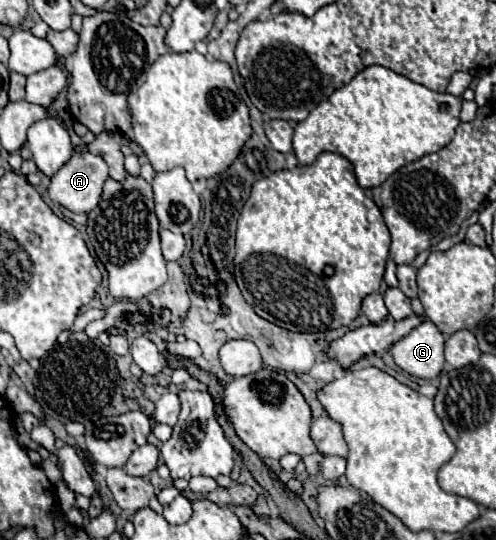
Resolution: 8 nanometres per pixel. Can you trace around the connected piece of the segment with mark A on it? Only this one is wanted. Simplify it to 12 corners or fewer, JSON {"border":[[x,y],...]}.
{"border":[[75,152],[51,178],[49,196],[75,214],[101,202],[107,164]]}

